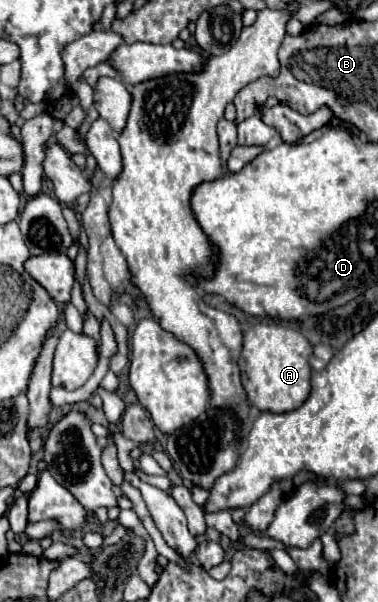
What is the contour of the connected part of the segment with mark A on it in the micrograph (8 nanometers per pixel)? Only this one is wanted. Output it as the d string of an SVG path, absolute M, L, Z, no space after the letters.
M256 324L244 332L240 372L250 402L262 412L292 412L310 394L310 342L292 328L280 324Z

